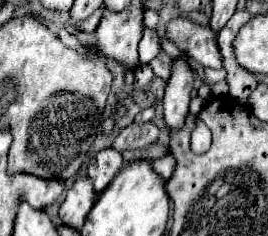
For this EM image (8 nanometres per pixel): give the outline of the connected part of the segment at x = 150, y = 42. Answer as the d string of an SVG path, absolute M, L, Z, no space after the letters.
M145 27L143 29L143 39L139 43L139 59L141 63L149 63L153 57L157 57L157 53L161 51L161 45L159 45L159 37L153 29Z

